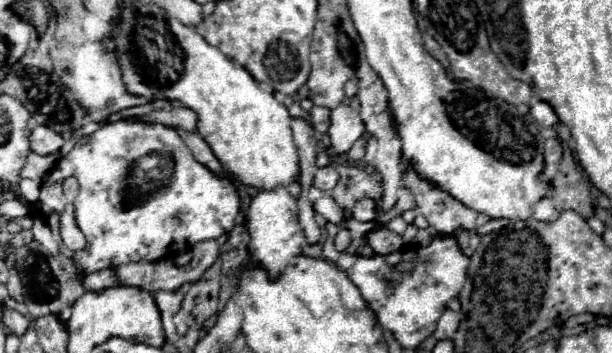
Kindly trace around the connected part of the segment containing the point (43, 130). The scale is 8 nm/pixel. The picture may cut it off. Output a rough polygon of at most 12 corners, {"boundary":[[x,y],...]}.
{"boundary":[[46,126],[30,134],[30,152],[50,156],[64,140]]}

